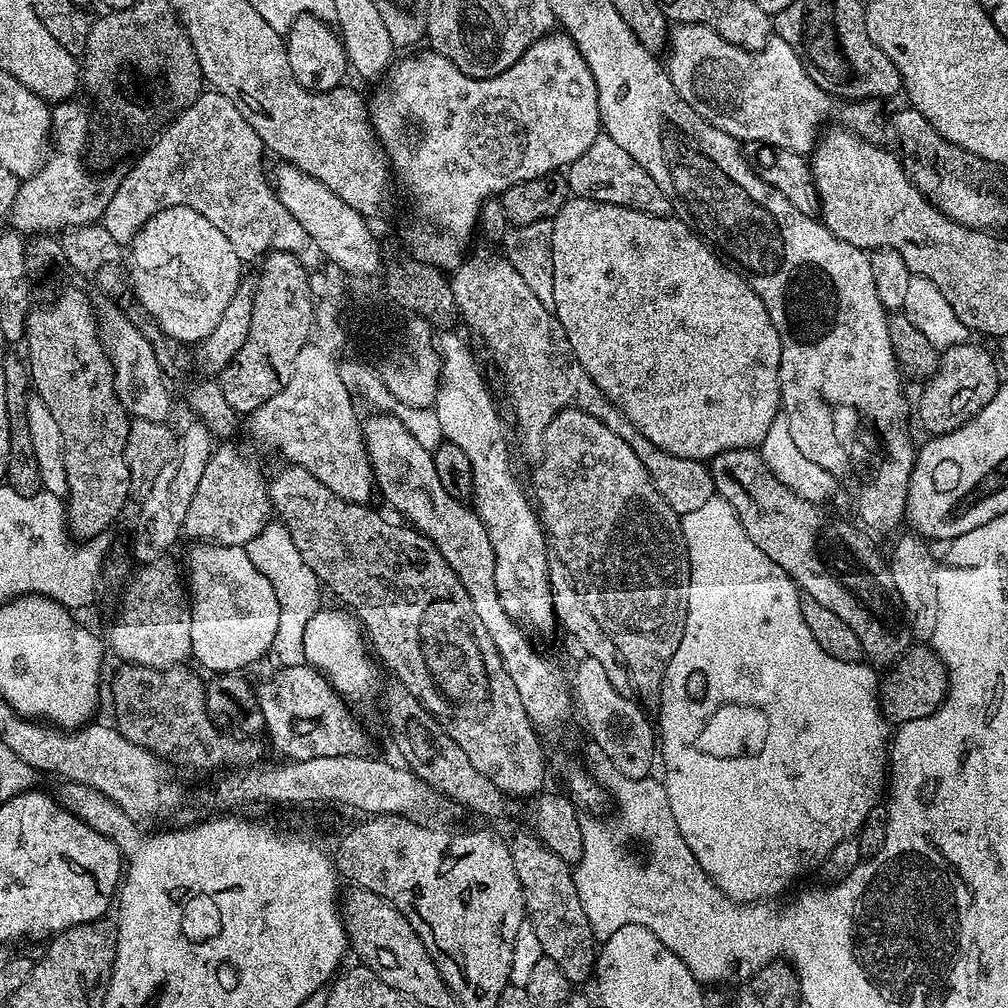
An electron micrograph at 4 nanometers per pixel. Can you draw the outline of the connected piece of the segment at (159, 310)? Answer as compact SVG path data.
M174 206L158 213L153 220L142 226L139 234L132 239L126 252L126 276L136 287L136 296L140 304L149 312L151 323L157 324L164 334L181 345L199 345L210 334L214 334L214 326L222 322L226 314L226 306L230 306L230 298L238 290L242 279L242 262L238 258L236 248L230 246L230 238L218 230L198 210L190 210L186 206Z

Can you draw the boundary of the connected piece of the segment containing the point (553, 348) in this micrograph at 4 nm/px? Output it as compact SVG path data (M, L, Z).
M503 258L471 260L461 264L451 273L453 297L459 315L462 318L464 315L465 322L484 339L493 362L500 367L500 372L504 375L504 388L508 391L508 400L512 403L513 414L516 415L516 428L520 431L525 446L539 449L546 426L550 426L552 419L566 408L580 408L584 412L589 412L594 418L598 418L598 422L602 422L610 430L614 430L614 434L618 434L618 438L622 438L622 442L626 442L626 446L630 446L630 450L638 454L658 494L677 516L683 518L686 514L690 514L690 510L698 510L698 506L706 506L714 496L709 465L698 460L687 460L666 454L658 446L654 446L654 442L650 442L650 438L646 438L642 430L638 430L638 426L634 426L634 422L630 422L630 418L622 414L622 410L618 410L604 397L602 390L594 386L592 379L576 361L570 342L566 338L566 330L562 330L555 311L549 305L543 304L534 294L534 290L530 290L530 286L522 282L522 274L514 270L512 263Z

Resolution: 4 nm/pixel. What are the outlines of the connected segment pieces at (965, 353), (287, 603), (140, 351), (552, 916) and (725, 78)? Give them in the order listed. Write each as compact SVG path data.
M969 342L943 349L936 373L929 376L920 396L920 424L932 436L941 436L963 426L972 416L977 416L1000 389L1002 377L998 373L998 360L980 344Z
M269 522L264 529L250 543L246 545L250 562L258 566L262 574L274 586L274 594L278 598L280 613L278 614L278 634L276 635L274 656L281 661L281 665L305 663L304 636L307 634L308 624L314 614L321 611L320 591L322 585L317 580L314 570L310 570L302 562L302 554L298 554L298 546L294 546L294 538L290 538L288 529L279 522Z
M104 298L101 301L101 304L97 303L94 308L96 326L100 329L100 341L112 363L116 397L122 402L129 417L165 423L172 412L172 396L168 393L167 382L164 381L166 372L162 361L157 358L152 344L145 338L141 325L134 324L116 305L115 299Z
M520 831L524 832L510 840L510 847L514 870L518 870L518 882L524 895L526 920L538 938L541 953L549 956L554 966L566 974L569 985L576 986L583 980L591 981L596 970L598 938L592 933L586 910L582 910L582 898L578 898L573 869L545 848L531 831Z
M676 24L671 29L668 43L666 45L666 71L670 82L674 86L674 90L678 90L680 97L686 102L686 106L690 106L702 118L706 118L706 122L710 122L718 130L722 130L726 134L730 134L734 139L747 142L753 140L753 145L773 144L776 148L785 148L786 150L794 150L801 154L811 153L812 149L818 143L818 137L821 135L824 123L828 120L828 115L832 112L832 100L828 97L830 94L828 88L820 88L818 82L814 82L814 78L810 78L810 74L806 74L806 70L802 66L802 62L798 58L798 54L794 54L794 50L790 50L790 46L781 36L775 34L766 42L766 46L760 52L751 52L750 50L742 50L738 46L734 46L730 42L726 42L726 38L722 38L712 28L707 28L701 24Z

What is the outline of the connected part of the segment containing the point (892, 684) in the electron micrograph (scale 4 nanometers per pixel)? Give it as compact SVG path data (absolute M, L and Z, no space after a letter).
M931 647L909 648L907 654L885 672L888 673L885 676L883 673L878 684L880 713L893 725L899 726L911 720L926 718L944 705L944 700L948 696L948 671Z

